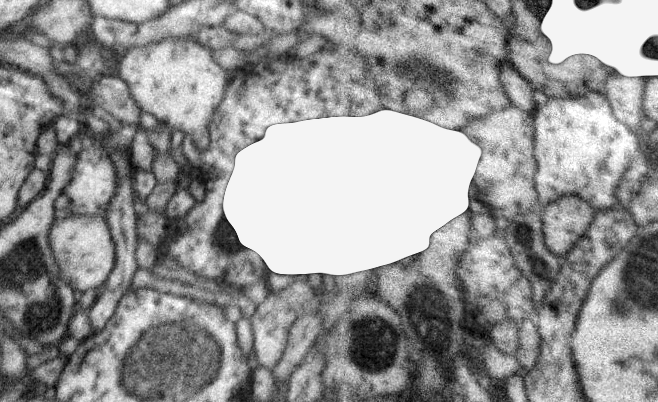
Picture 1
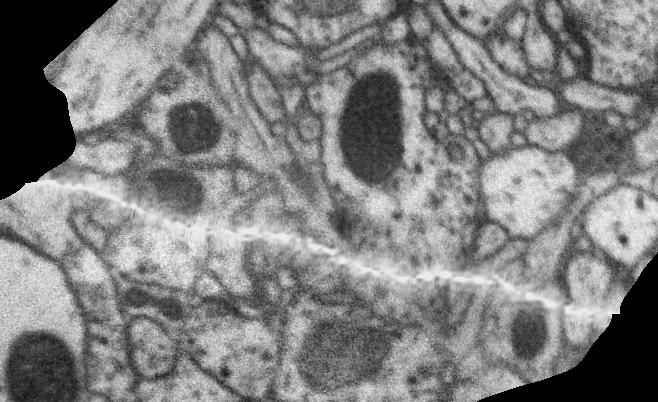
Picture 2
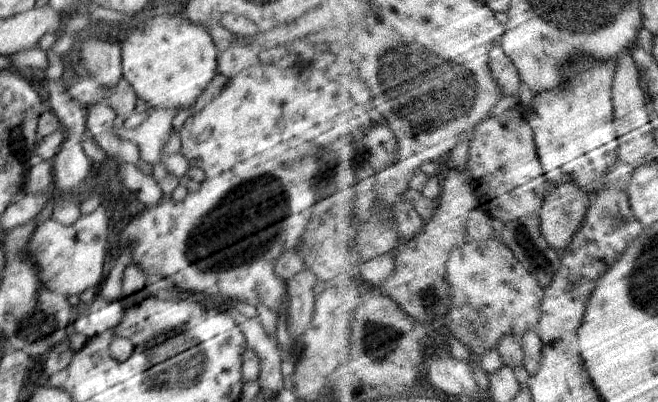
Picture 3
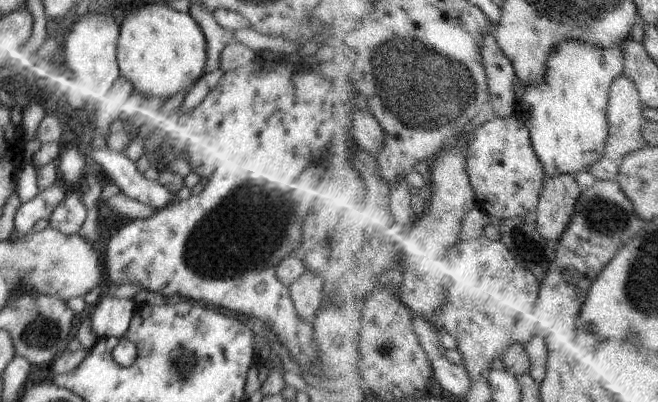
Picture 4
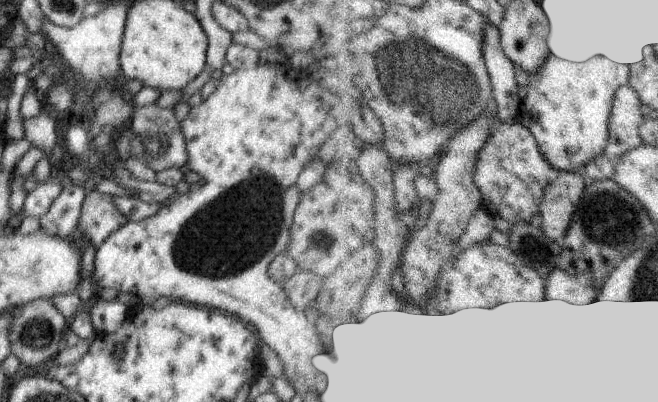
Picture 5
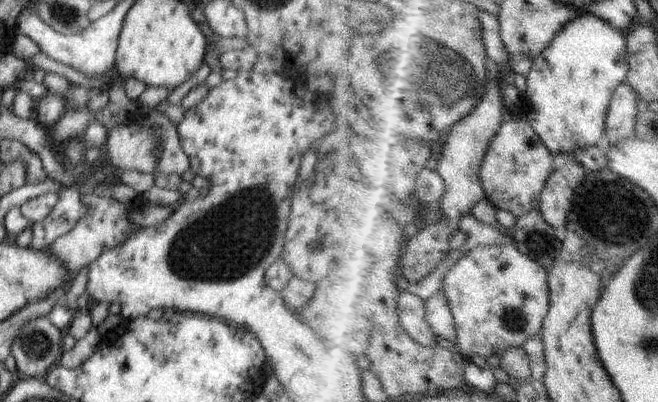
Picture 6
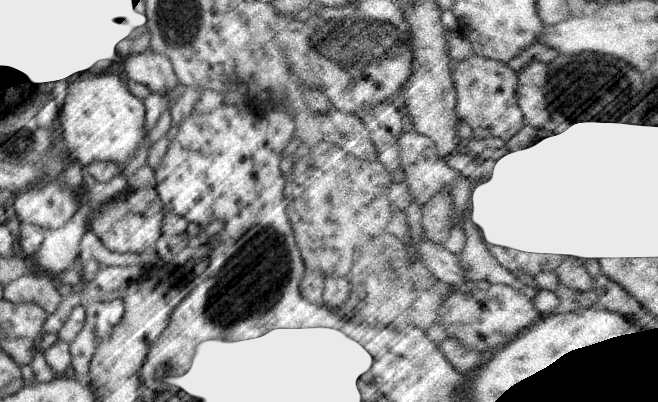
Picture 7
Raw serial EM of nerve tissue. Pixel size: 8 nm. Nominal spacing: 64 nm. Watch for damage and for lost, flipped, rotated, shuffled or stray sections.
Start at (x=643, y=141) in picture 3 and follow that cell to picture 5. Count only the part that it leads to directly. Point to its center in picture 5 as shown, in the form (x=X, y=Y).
(x=629, y=114)

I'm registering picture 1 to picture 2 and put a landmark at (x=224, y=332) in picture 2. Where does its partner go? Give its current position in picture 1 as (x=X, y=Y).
(x=498, y=180)

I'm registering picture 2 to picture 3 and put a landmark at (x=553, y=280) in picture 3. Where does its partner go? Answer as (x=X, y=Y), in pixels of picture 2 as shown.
(x=116, y=295)

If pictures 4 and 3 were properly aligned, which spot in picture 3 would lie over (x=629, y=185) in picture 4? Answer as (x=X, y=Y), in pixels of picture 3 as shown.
(x=634, y=188)

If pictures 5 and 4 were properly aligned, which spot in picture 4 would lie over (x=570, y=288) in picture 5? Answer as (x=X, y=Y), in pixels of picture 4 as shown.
(x=565, y=285)

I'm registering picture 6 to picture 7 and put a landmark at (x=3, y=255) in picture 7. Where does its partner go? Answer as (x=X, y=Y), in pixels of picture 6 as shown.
(x=10, y=114)

